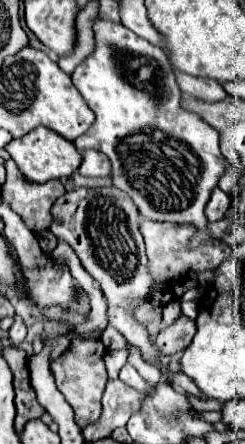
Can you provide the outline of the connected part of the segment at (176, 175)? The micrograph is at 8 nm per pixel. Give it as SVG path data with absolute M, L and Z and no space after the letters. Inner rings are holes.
M102 18L94 22L94 32L96 50L74 70L72 82L90 110L96 114L96 120L84 136L74 140L76 148L80 152L87 149L100 150L110 158L112 184L134 200L138 212L146 220L186 222L206 230L208 220L204 216L204 206L210 198L210 188L218 186L220 174L228 170L228 160L222 156L218 146L218 132L198 114L182 108L182 92L176 84L174 68L162 48L136 36L122 24L112 24L110 20Z

